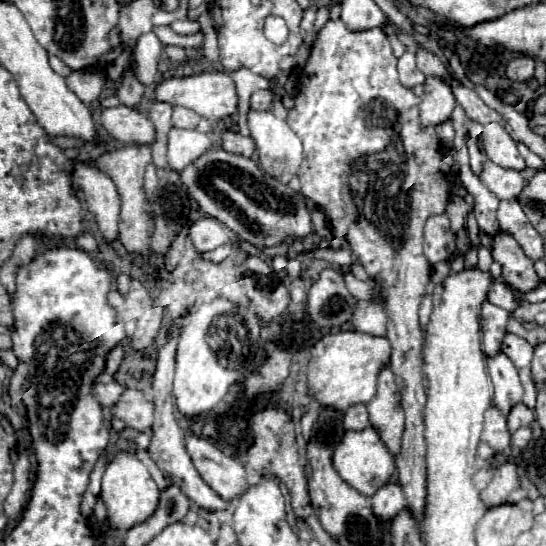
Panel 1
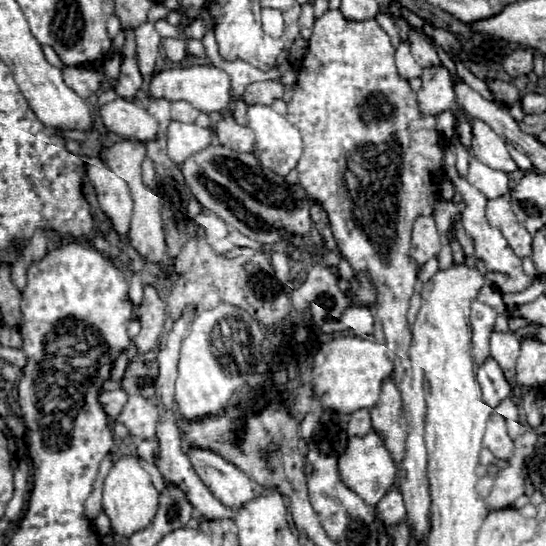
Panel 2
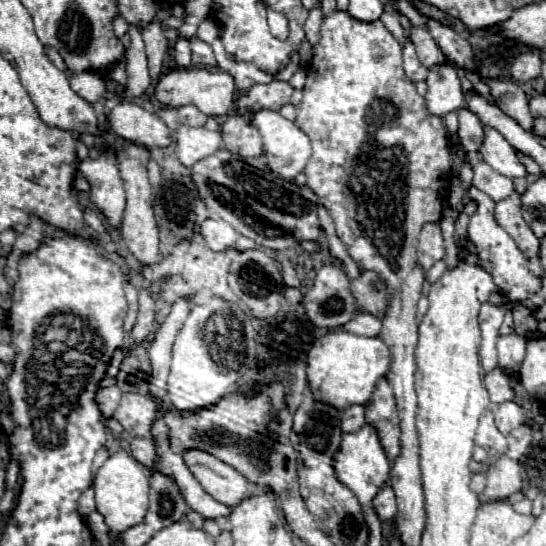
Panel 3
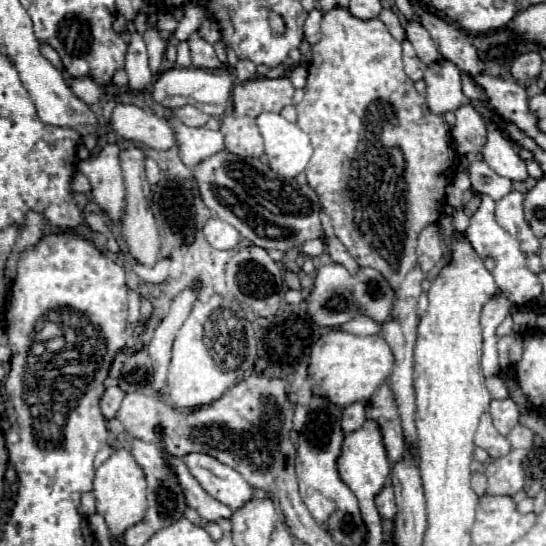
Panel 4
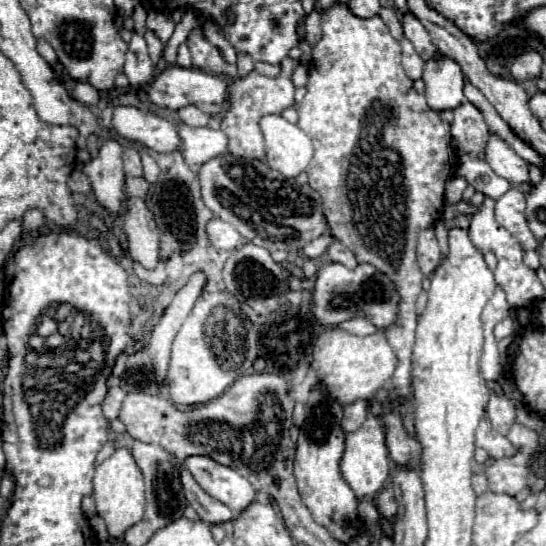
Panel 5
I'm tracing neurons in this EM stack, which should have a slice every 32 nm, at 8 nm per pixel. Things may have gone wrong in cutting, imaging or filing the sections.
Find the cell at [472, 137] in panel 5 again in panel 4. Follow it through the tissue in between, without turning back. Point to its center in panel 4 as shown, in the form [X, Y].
[470, 133]

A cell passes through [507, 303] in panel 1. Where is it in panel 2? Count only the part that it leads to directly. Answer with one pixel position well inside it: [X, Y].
[489, 295]

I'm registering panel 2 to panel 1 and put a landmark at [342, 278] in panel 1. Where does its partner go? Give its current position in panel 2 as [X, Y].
[330, 277]

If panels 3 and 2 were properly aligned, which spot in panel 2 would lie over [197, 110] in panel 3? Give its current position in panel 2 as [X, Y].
[190, 106]

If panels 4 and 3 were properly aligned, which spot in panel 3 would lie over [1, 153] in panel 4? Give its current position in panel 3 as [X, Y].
[1, 153]

